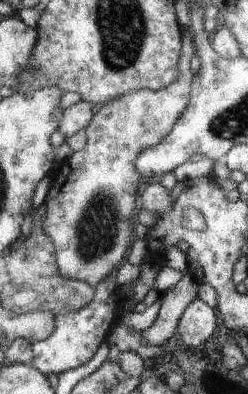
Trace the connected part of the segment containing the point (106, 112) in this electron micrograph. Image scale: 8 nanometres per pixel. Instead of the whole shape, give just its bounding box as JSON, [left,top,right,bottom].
[41,29,196,286]

